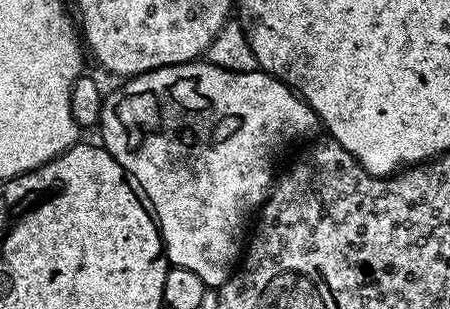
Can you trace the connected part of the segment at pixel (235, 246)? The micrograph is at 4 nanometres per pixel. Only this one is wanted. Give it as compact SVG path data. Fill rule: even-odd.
M194 61L160 67L142 75L126 78L122 83L125 83L122 87L117 87L113 92L105 95L105 104L99 124L102 139L100 142L105 150L111 153L111 157L115 157L115 161L119 161L119 165L123 165L123 169L129 174L130 179L143 192L144 198L157 220L166 260L172 266L191 269L191 273L195 273L195 277L199 277L199 281L203 281L206 288L220 289L233 276L235 268L240 264L243 252L247 247L247 232L251 227L251 216L265 202L275 182L273 154L276 153L277 146L280 143L289 143L293 138L301 139L304 135L311 134L316 127L319 127L317 114L286 83L281 83L275 76L267 75L260 69L239 73L216 67L214 63L208 61Z

